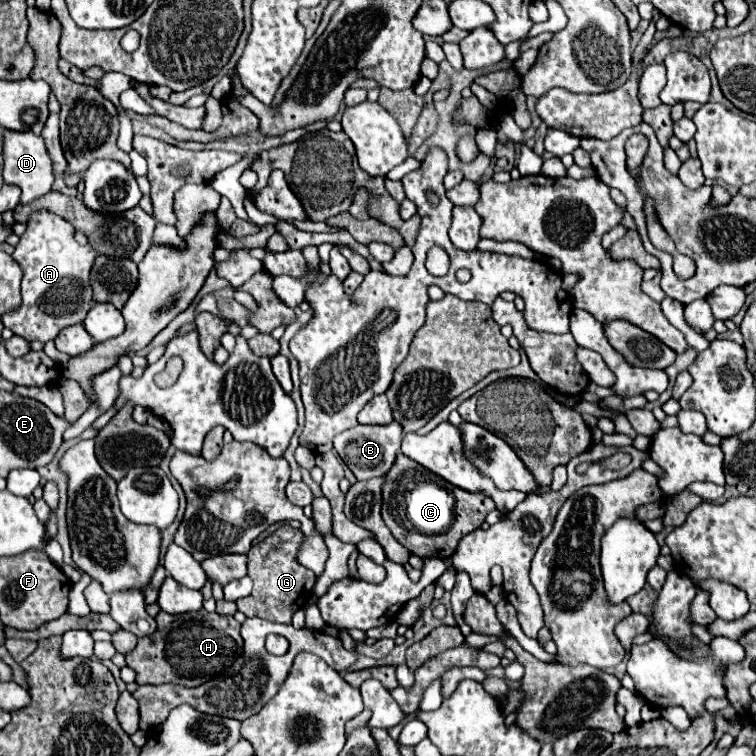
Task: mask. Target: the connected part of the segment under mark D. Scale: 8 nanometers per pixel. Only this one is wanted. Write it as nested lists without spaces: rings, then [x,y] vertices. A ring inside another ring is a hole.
[[[4,131],[4,183],[20,187],[20,203],[30,203],[52,189],[54,173],[52,173],[52,159],[46,151],[44,139],[32,135],[32,131]]]

